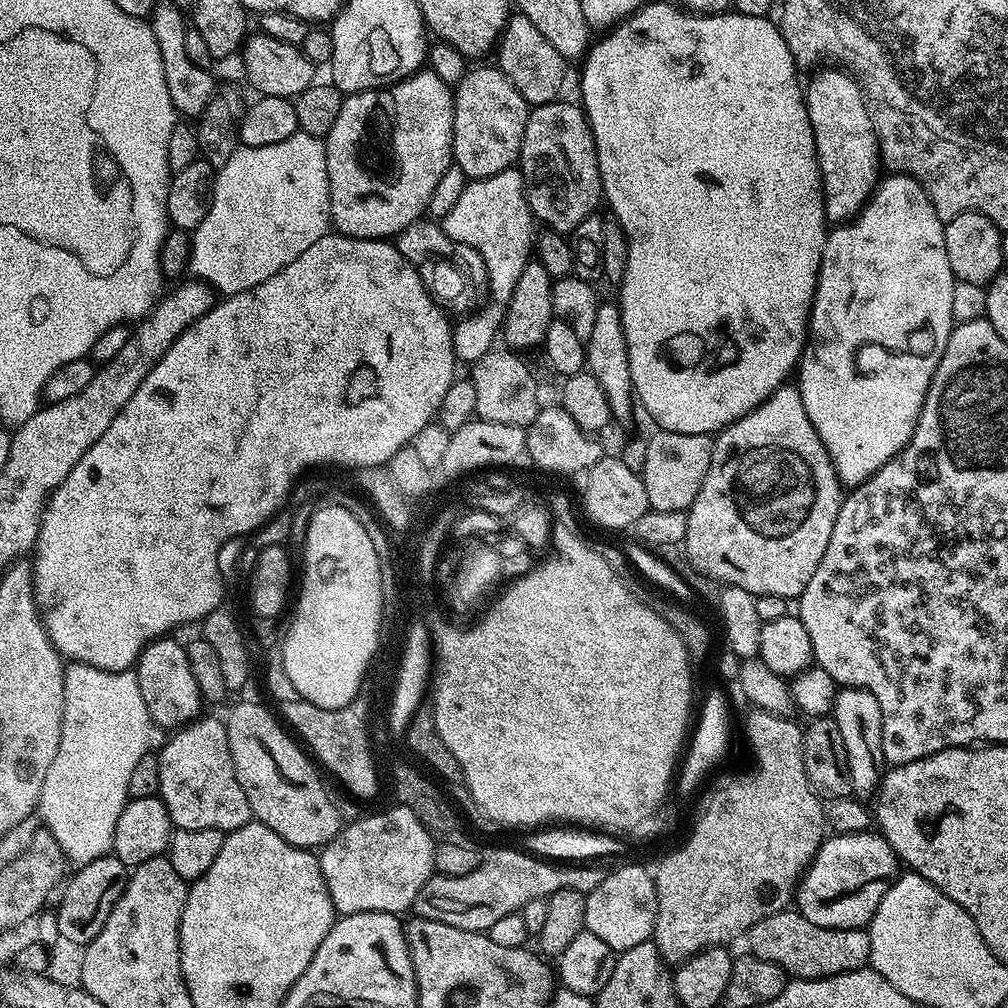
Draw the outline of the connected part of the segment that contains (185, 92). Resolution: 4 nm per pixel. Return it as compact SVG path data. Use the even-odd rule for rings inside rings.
M171 2L157 3L150 17L154 42L158 42L158 54L162 54L162 74L166 74L166 90L170 90L170 102L181 117L193 116L199 118L217 95L216 80L212 72L202 66L196 66L186 54L186 34L189 25L181 9Z

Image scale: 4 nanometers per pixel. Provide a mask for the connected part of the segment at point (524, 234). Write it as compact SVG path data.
M513 166L485 180L469 179L462 198L442 218L442 227L454 242L465 243L481 255L488 271L490 300L500 306L507 305L522 270L534 252L534 217L524 196L524 176Z

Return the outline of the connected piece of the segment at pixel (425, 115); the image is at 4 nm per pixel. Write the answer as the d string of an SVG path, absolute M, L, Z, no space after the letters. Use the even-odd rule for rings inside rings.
M421 70L412 73L405 80L397 80L395 84L371 88L368 92L354 92L343 97L341 109L338 116L330 128L324 149L326 150L326 166L328 167L328 185L330 194L328 195L328 211L330 213L330 224L333 229L341 236L353 236L355 240L388 240L410 222L421 219L427 213L430 194L434 194L434 185L440 181L442 174L446 174L448 168L453 167L452 158L452 131L454 130L454 92L438 74L431 70Z

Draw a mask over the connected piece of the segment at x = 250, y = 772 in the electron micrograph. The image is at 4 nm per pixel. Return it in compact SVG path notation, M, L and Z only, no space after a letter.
M236 704L226 716L238 786L246 790L246 802L250 802L252 815L259 823L270 826L274 834L295 848L320 850L340 832L340 812L328 797L309 753L276 720L260 704Z

